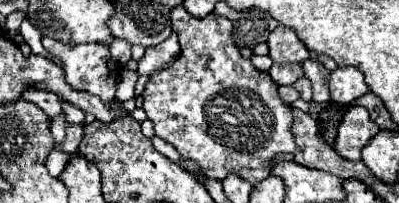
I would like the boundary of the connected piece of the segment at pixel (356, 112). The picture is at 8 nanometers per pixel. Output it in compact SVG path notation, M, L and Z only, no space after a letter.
M351 107L339 129L337 129L337 137L335 137L335 151L349 159L349 161L359 161L361 159L361 149L379 133L379 127L371 121L369 113L365 107Z

